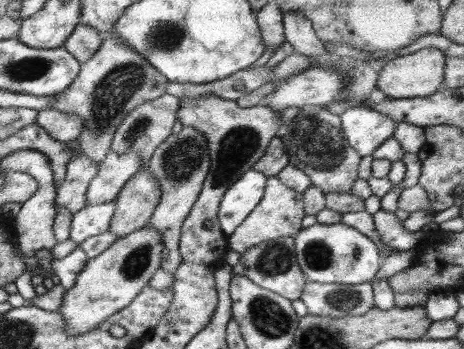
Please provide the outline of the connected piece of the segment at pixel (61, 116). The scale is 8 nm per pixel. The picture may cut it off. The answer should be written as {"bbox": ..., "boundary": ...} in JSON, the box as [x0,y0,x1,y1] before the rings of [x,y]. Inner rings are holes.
{"bbox":[35,108,83,143],"boundary":[[[51,108],[38,112],[35,123],[42,127],[50,138],[61,143],[76,140],[83,129],[83,120],[77,115],[62,113]]]}

